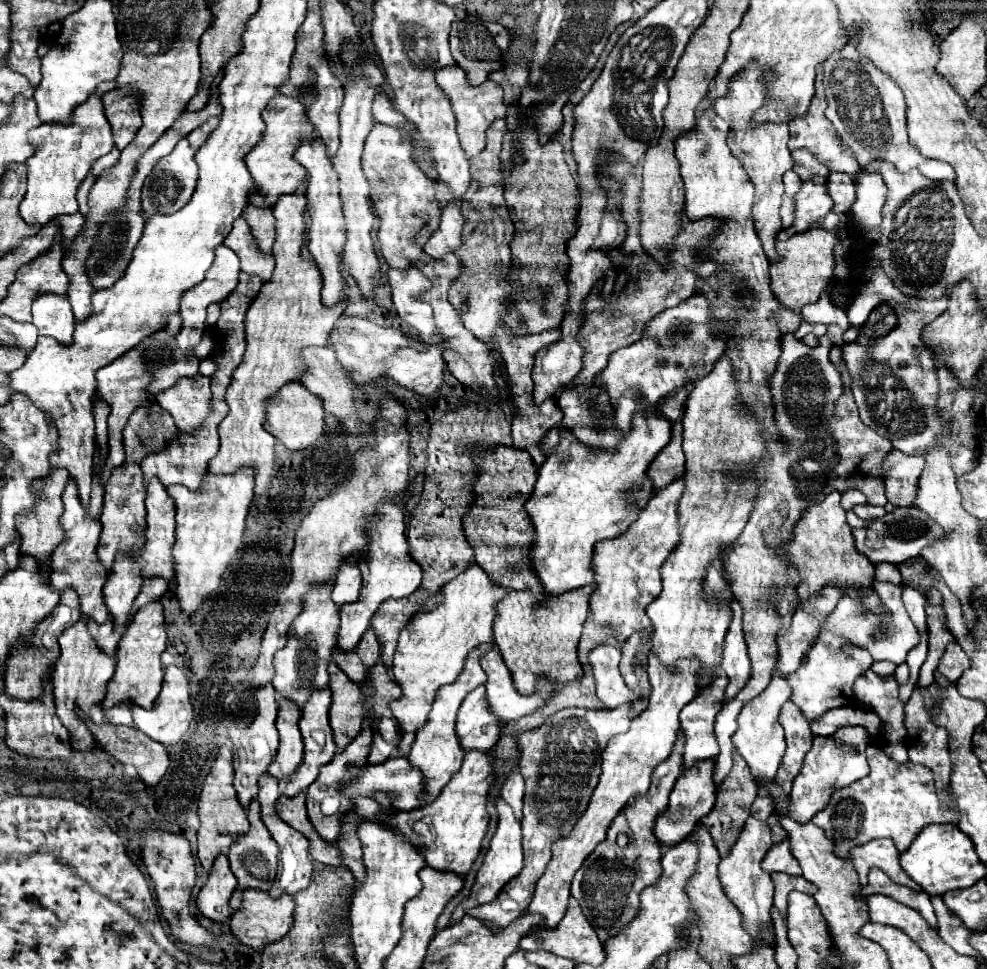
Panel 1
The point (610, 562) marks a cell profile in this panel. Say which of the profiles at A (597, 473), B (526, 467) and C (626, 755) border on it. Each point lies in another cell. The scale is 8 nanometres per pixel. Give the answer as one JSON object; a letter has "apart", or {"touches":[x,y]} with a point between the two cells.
{"A":{"touches":[608,539]},"B":{"touches":[589,598]},"C":{"touches":[647,659]}}

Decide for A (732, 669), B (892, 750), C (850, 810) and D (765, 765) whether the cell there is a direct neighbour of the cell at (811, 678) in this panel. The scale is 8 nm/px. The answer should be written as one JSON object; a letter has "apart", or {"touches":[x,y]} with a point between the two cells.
{"A":"apart","B":{"touches":[855,682]},"C":"apart","D":{"touches":[789,687]}}

